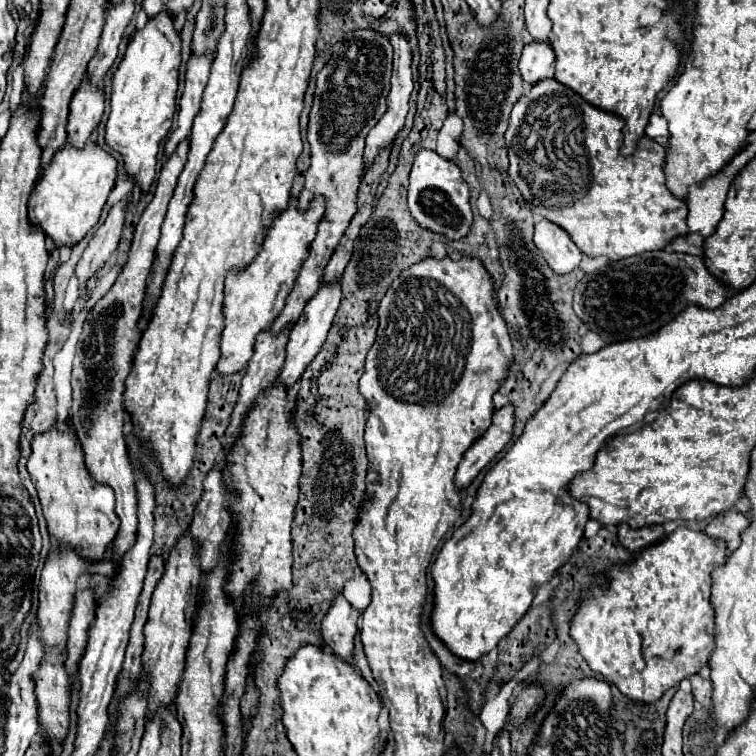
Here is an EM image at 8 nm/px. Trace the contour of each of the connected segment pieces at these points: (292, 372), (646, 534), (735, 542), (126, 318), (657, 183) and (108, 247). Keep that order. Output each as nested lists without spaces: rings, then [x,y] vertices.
[[[339,283],[337,285],[321,285],[321,289],[317,291],[317,295],[305,305],[299,321],[293,325],[291,333],[289,333],[289,343],[287,343],[287,357],[285,357],[285,365],[281,369],[281,373],[277,375],[275,383],[277,385],[283,385],[285,389],[291,389],[297,379],[303,375],[303,371],[307,369],[307,365],[317,357],[321,345],[325,343],[325,337],[331,329],[331,323],[333,323],[333,317],[335,317],[335,311],[339,307],[339,301],[341,301],[341,289],[339,289]]]
[[[621,523],[617,527],[617,535],[619,535],[619,541],[623,547],[627,547],[629,551],[641,551],[649,545],[653,545],[655,541],[663,539],[665,537],[665,531],[663,527],[647,527],[647,529],[631,529],[627,523]]]
[[[727,511],[723,515],[717,515],[705,529],[705,533],[709,533],[711,537],[719,537],[725,539],[727,549],[735,551],[741,545],[741,533],[749,527],[749,517],[737,511]]]
[[[189,141],[179,145],[169,161],[163,163],[159,173],[157,189],[153,201],[143,211],[135,233],[133,243],[129,249],[129,259],[113,283],[111,291],[101,297],[95,307],[91,309],[83,333],[77,343],[77,355],[73,361],[73,407],[71,407],[71,421],[75,425],[77,437],[85,451],[85,463],[89,473],[93,473],[95,481],[103,481],[105,485],[113,487],[115,491],[115,513],[121,519],[119,535],[117,535],[117,561],[121,561],[121,553],[129,549],[133,543],[133,533],[137,533],[137,497],[133,497],[133,469],[127,455],[127,443],[123,437],[125,425],[125,409],[123,409],[123,391],[125,379],[131,371],[133,355],[137,351],[141,333],[137,333],[137,317],[141,315],[141,305],[145,297],[145,281],[149,279],[149,269],[155,257],[155,247],[159,241],[159,229],[167,213],[167,205],[173,197],[175,185],[187,161]]]
[[[553,77],[533,83],[529,93],[521,95],[511,111],[509,127],[505,131],[505,143],[511,163],[509,177],[515,181],[531,211],[543,217],[535,223],[533,241],[543,253],[545,261],[555,269],[555,273],[571,273],[573,267],[581,263],[583,253],[589,257],[605,255],[615,261],[631,255],[641,255],[645,251],[663,249],[675,237],[687,235],[687,203],[683,199],[677,199],[665,185],[665,147],[643,135],[637,141],[633,155],[623,157],[621,129],[623,119],[619,115],[593,107],[589,101],[585,101],[573,89]]]
[[[127,197],[121,199],[119,203],[115,203],[107,215],[107,219],[103,221],[103,225],[95,231],[93,239],[89,241],[89,247],[85,249],[75,275],[79,277],[79,295],[83,299],[87,299],[87,289],[85,283],[97,273],[97,269],[111,257],[111,253],[117,249],[119,239],[121,239],[121,229],[125,225],[125,207],[127,207]]]

